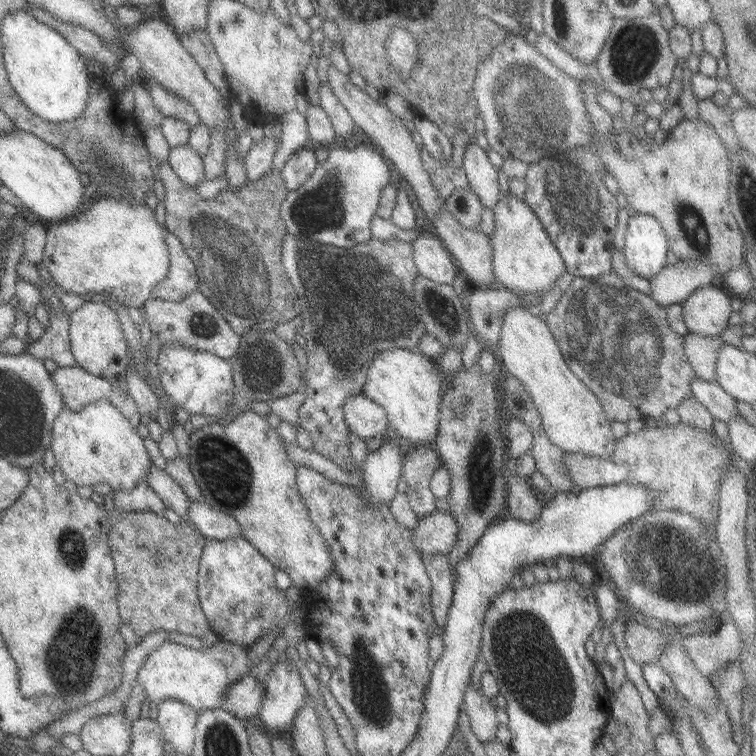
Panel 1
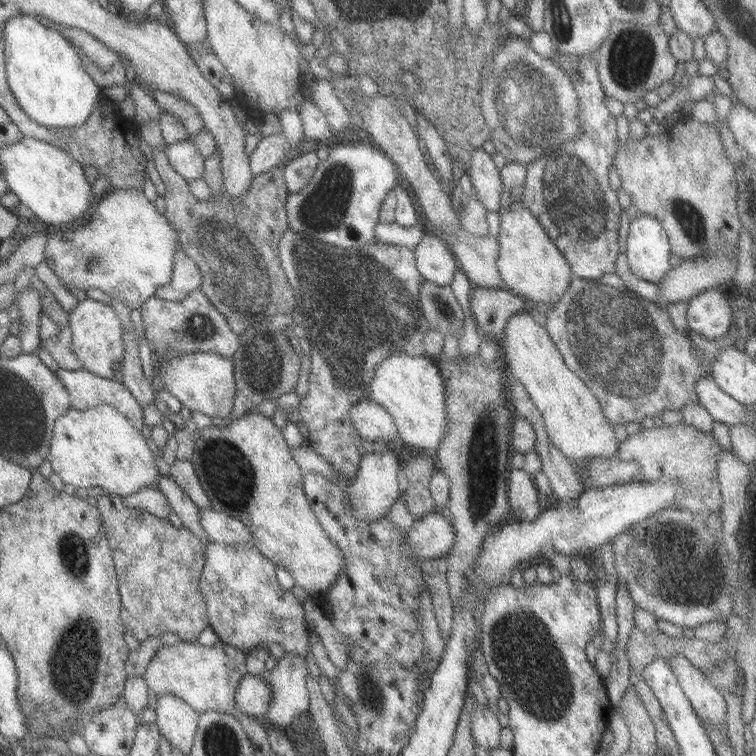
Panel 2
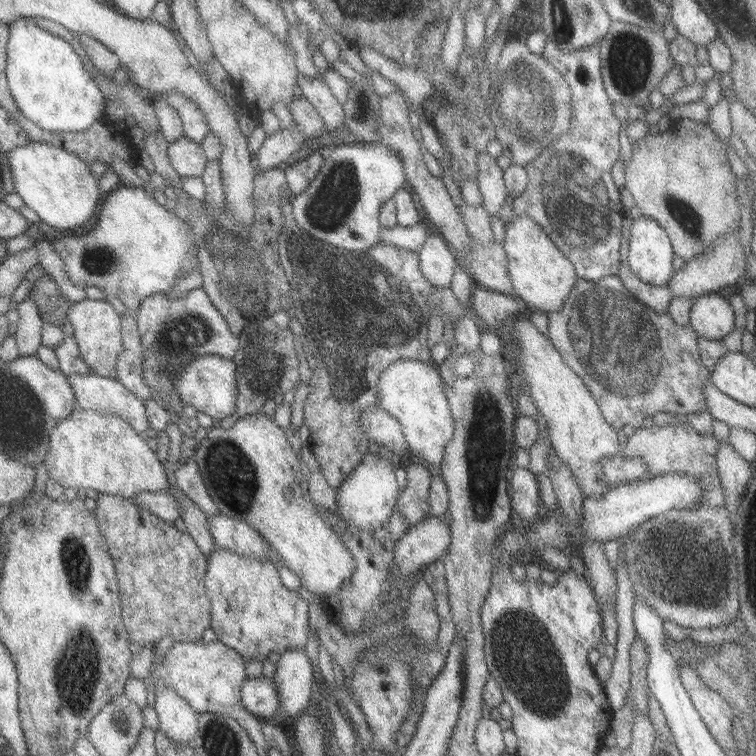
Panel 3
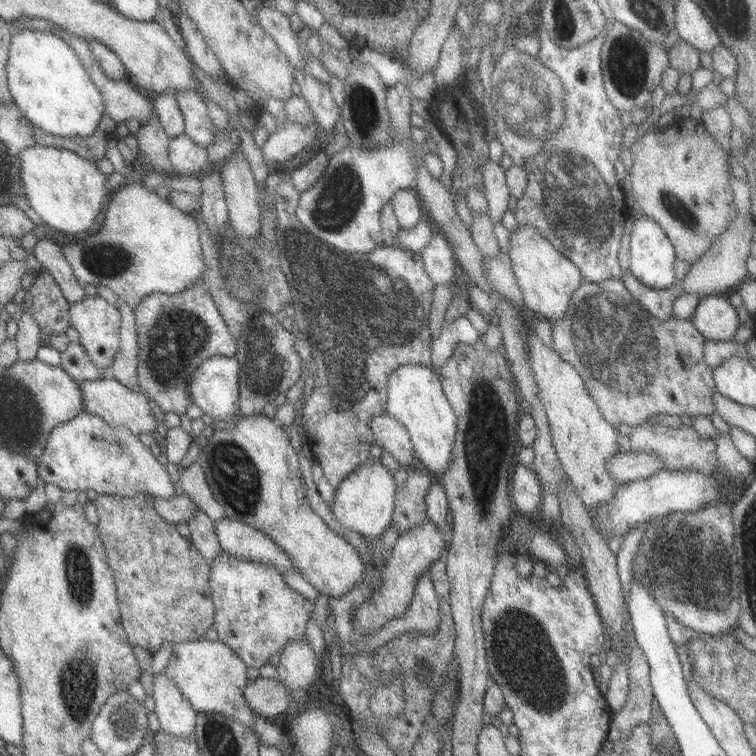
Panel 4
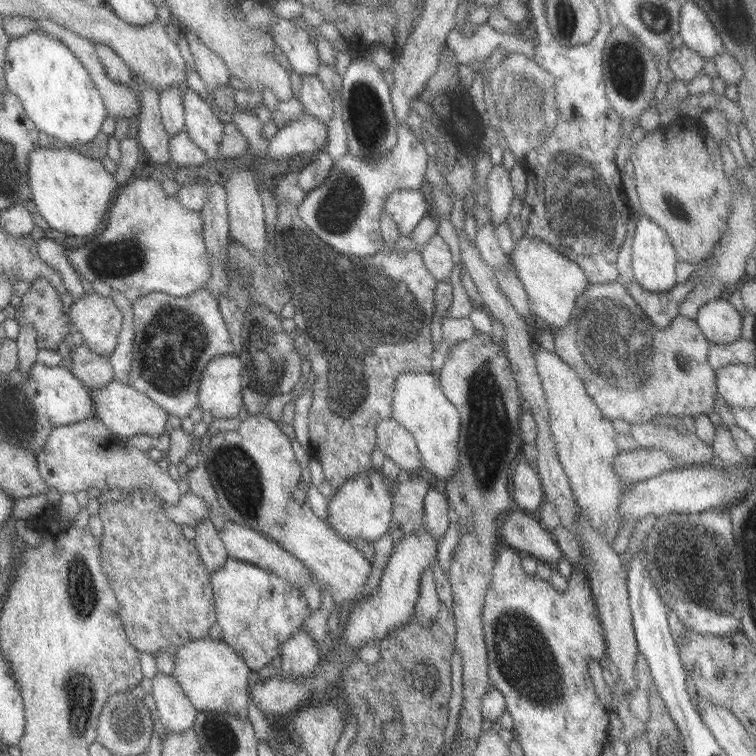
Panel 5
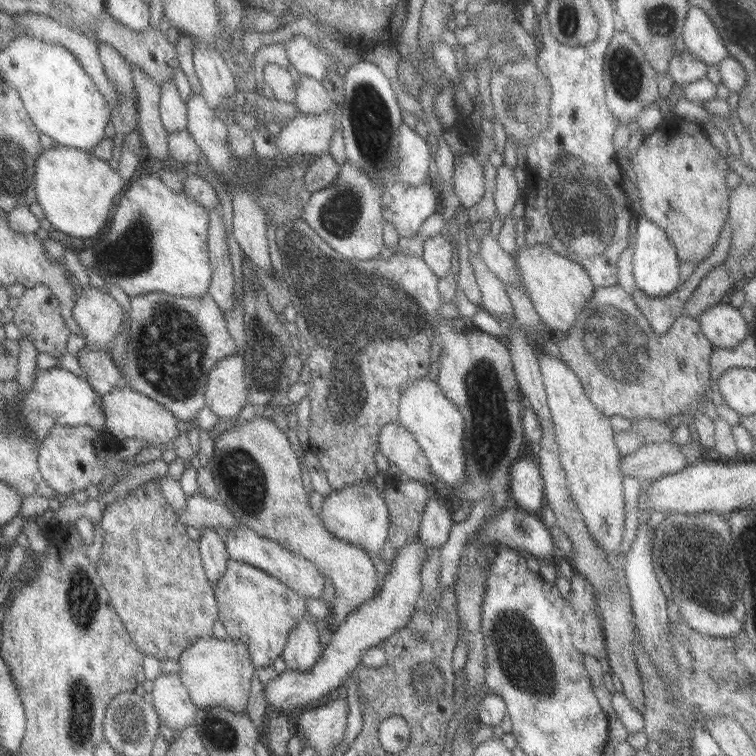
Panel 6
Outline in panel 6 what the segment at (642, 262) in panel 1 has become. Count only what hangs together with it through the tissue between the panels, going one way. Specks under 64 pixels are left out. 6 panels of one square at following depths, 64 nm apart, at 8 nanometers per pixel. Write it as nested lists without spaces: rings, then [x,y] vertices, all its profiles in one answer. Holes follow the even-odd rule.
[[[639,216],[635,222],[635,242],[633,242],[633,280],[635,280],[635,288],[641,290],[643,294],[651,296],[651,298],[661,298],[667,294],[673,294],[683,280],[679,278],[679,258],[675,254],[675,248],[671,244],[671,240],[667,238],[665,230],[661,230],[659,226],[655,226],[653,222],[649,222],[647,218]]]

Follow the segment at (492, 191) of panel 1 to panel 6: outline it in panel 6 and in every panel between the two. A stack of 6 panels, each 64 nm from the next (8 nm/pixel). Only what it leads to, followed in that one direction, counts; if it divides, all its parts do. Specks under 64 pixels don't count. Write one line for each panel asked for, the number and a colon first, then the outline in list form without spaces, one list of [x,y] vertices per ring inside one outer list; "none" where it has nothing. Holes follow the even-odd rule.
2: [[[481,148],[475,150],[467,176],[473,182],[475,198],[485,206],[485,210],[499,212],[499,198],[501,198],[503,182],[501,182],[501,172],[495,166],[493,158],[485,154]]]
3: [[[479,154],[475,182],[483,198],[483,208],[489,212],[491,218],[499,218],[501,206],[509,194],[503,182],[503,170],[497,166],[497,160],[493,160],[489,154]]]
4: [[[485,160],[485,166],[481,168],[483,172],[483,194],[487,200],[487,216],[491,218],[493,224],[501,222],[503,212],[507,210],[507,202],[511,198],[509,188],[505,184],[505,168],[501,168],[499,164]]]
5: [[[493,166],[487,178],[487,188],[489,188],[489,204],[487,210],[491,214],[491,224],[499,226],[507,220],[509,216],[509,204],[515,198],[513,186],[509,180],[509,170],[503,166]]]
6: [[[501,166],[497,168],[495,174],[495,192],[493,192],[493,202],[497,208],[497,218],[507,218],[513,210],[515,200],[521,196],[519,194],[519,184],[513,176],[513,170],[509,166]]]

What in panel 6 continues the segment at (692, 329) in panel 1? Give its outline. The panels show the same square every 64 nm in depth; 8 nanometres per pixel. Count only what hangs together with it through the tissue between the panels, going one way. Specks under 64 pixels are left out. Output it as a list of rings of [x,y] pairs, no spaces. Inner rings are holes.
[[[719,302],[709,310],[703,310],[697,322],[701,324],[701,334],[705,340],[719,350],[733,350],[751,334],[745,318],[737,308],[731,308],[731,304],[727,306]]]

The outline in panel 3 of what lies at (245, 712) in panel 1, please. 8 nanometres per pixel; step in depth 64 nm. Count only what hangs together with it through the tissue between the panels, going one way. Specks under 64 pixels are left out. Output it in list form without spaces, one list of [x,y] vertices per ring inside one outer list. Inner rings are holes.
[[[247,678],[241,686],[241,704],[261,720],[271,720],[279,712],[281,700],[275,682],[269,678]]]

